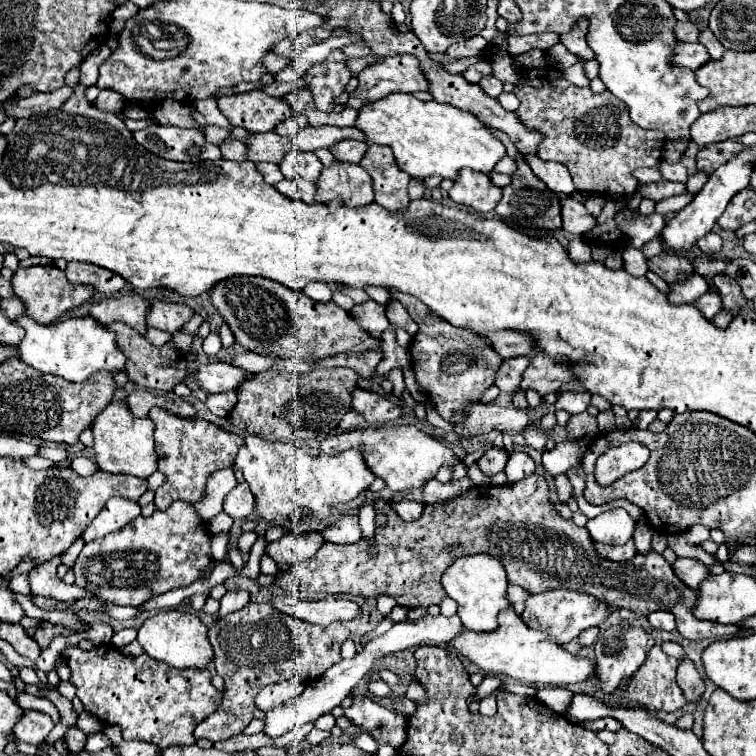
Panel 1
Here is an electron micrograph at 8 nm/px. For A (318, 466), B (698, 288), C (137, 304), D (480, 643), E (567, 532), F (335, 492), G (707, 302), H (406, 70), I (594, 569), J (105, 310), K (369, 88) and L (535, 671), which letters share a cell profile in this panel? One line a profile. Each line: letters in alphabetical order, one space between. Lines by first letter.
A F
B
C J
D L
E I
G
H K

